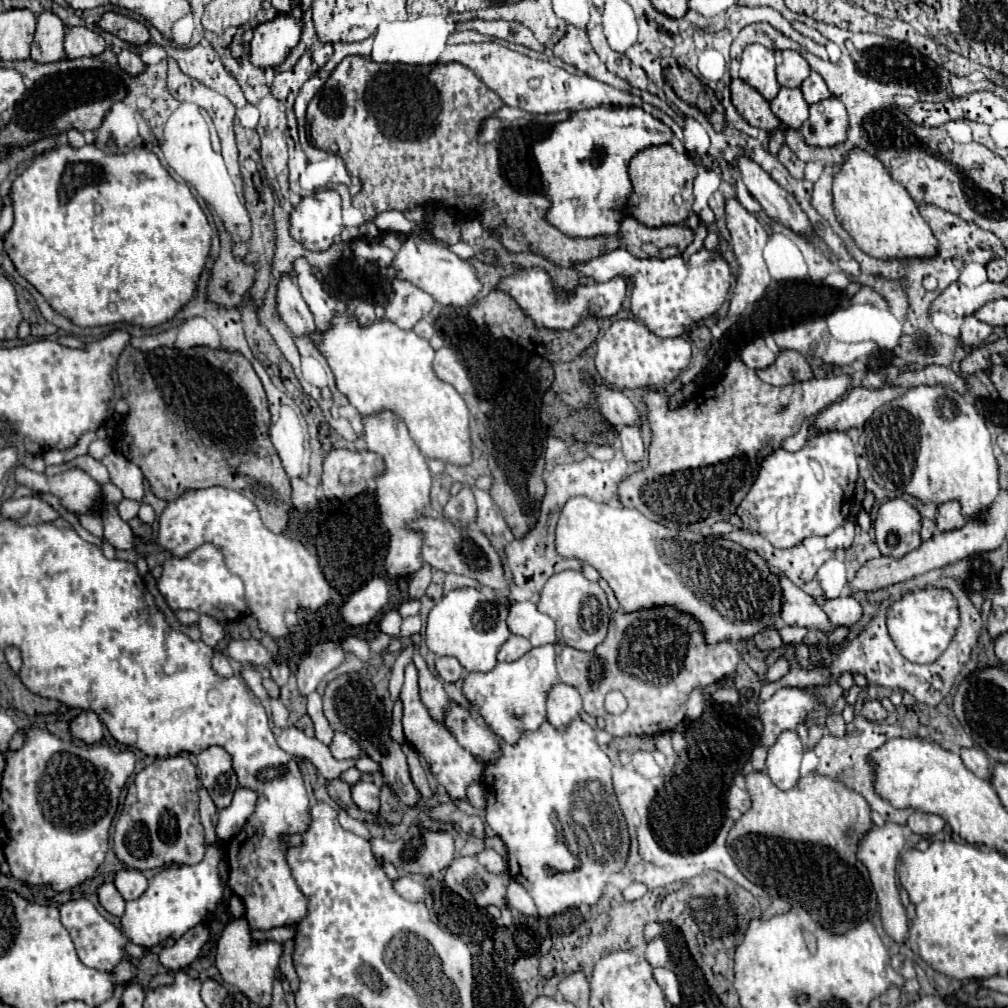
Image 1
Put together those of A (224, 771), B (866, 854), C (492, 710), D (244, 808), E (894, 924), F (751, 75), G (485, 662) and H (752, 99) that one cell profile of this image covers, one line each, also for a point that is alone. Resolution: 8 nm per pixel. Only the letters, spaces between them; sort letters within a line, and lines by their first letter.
A
B E
C
D
F
G
H

